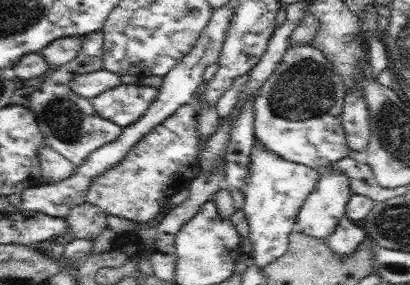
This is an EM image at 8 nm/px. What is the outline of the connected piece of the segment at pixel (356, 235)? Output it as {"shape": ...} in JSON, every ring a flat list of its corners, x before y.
{"shape":[[345,215,337,222,334,232,325,240,336,254,344,256,353,253,366,237,366,231]]}

